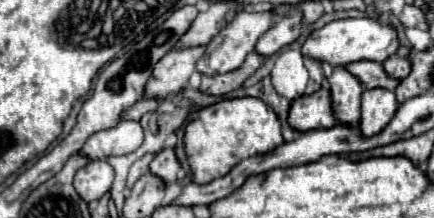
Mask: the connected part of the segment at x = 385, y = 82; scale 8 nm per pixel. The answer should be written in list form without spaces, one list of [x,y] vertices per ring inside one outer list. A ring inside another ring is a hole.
[[[360,60],[360,62],[346,64],[344,68],[352,76],[356,76],[366,90],[372,90],[372,88],[388,88],[388,90],[394,90],[394,86],[398,86],[398,82],[394,82],[392,78],[386,78],[386,72],[382,70],[382,66],[378,62]]]

